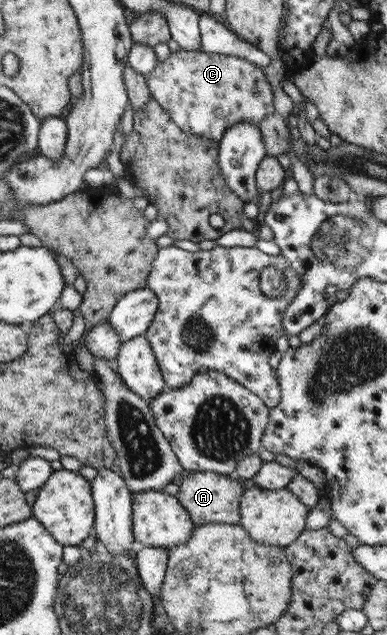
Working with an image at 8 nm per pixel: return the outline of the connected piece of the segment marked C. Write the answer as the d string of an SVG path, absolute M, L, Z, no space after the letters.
M177 50L170 52L164 61L158 62L145 77L149 96L168 113L170 119L184 132L218 142L225 129L234 123L258 124L266 115L272 114L273 101L270 85L262 69L242 57L219 53Z

